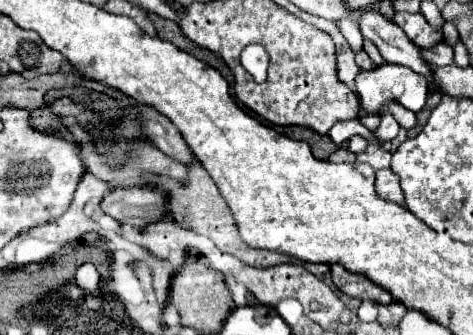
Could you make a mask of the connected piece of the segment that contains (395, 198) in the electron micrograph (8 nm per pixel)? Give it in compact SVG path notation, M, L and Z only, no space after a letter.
M378 170L376 172L376 194L384 200L396 202L396 204L404 204L404 194L400 188L400 180L392 170Z

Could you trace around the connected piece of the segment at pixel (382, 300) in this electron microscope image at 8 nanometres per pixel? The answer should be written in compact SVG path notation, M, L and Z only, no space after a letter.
M332 264L332 282L338 290L348 294L350 298L358 300L372 300L376 304L390 304L392 296L384 288L378 288L374 282L370 282L362 274L352 274L340 264Z

